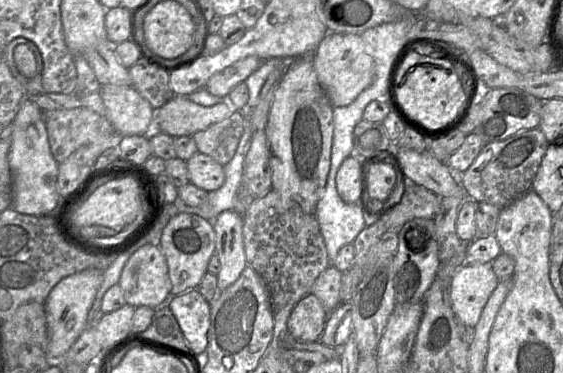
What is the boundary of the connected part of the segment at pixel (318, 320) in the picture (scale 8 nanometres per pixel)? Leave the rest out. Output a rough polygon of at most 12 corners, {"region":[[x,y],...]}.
{"region":[[310,293],[292,309],[288,331],[319,341],[329,313]]}

